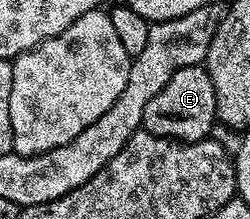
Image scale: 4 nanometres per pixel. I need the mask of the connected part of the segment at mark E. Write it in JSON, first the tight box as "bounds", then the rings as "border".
{"bounds":[142,65,216,141],"border":[[[202,65],[184,67],[164,83],[156,95],[152,95],[148,107],[144,107],[142,129],[157,137],[166,137],[169,141],[204,141],[211,136],[210,128],[216,125],[216,95],[212,79]]]}

